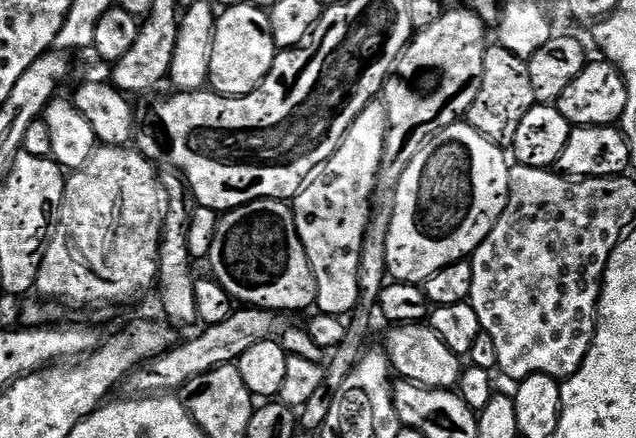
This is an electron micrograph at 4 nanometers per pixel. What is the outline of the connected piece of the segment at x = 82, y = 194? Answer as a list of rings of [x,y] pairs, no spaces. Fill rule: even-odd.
[[[101,145],[85,166],[68,174],[57,229],[47,247],[47,255],[43,255],[36,292],[42,298],[57,303],[70,301],[73,305],[105,305],[143,292],[157,279],[161,232],[168,206],[167,191],[161,186],[154,162],[133,147]]]

